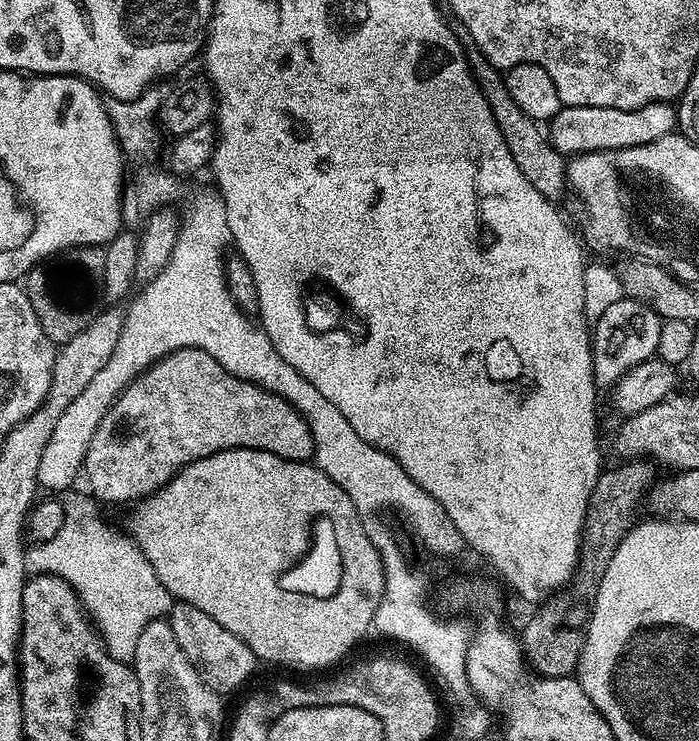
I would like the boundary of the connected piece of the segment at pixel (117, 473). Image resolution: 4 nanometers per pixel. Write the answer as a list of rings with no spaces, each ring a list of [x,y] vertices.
[[[180,348],[158,363],[151,364],[116,397],[112,409],[102,418],[90,442],[83,475],[86,480],[88,476],[87,487],[96,500],[105,505],[131,505],[157,492],[190,462],[198,462],[210,454],[231,448],[257,448],[278,454],[284,460],[308,462],[314,456],[314,438],[310,434],[310,426],[302,414],[290,406],[290,402],[257,384],[239,380],[202,350]]]

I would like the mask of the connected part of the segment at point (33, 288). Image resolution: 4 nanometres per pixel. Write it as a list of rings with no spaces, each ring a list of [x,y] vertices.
[[[103,247],[67,248],[36,264],[23,277],[22,287],[30,298],[30,306],[34,306],[34,314],[38,314],[38,322],[52,344],[59,346],[82,334],[101,311],[105,270]]]

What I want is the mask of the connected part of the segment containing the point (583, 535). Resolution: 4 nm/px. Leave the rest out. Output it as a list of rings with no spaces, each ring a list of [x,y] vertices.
[[[628,458],[617,468],[605,467],[601,471],[598,482],[590,494],[590,502],[586,506],[586,518],[582,522],[580,531],[580,561],[571,580],[556,593],[548,597],[539,605],[540,608],[524,624],[524,633],[519,633],[520,649],[524,651],[525,661],[537,676],[572,676],[576,671],[584,639],[588,633],[588,623],[592,617],[592,604],[596,600],[596,588],[602,582],[602,574],[606,574],[606,566],[610,566],[610,558],[614,558],[614,550],[622,542],[622,538],[637,523],[636,511],[640,503],[645,503],[646,497],[651,493],[652,485],[657,483],[657,465],[647,458]]]

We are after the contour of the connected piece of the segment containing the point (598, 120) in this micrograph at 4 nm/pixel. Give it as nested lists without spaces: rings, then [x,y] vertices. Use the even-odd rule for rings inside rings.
[[[671,103],[647,104],[634,110],[614,110],[610,106],[561,107],[560,113],[550,122],[550,139],[565,158],[580,156],[598,150],[622,150],[642,146],[663,136],[669,136],[677,127],[678,112]]]

